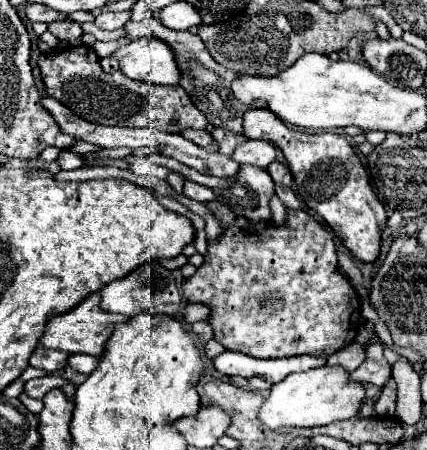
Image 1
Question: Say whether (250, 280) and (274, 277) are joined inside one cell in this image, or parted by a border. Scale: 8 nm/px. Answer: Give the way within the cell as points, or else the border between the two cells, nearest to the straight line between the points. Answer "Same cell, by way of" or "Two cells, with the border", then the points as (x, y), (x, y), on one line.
Same cell, by way of (259, 272)

